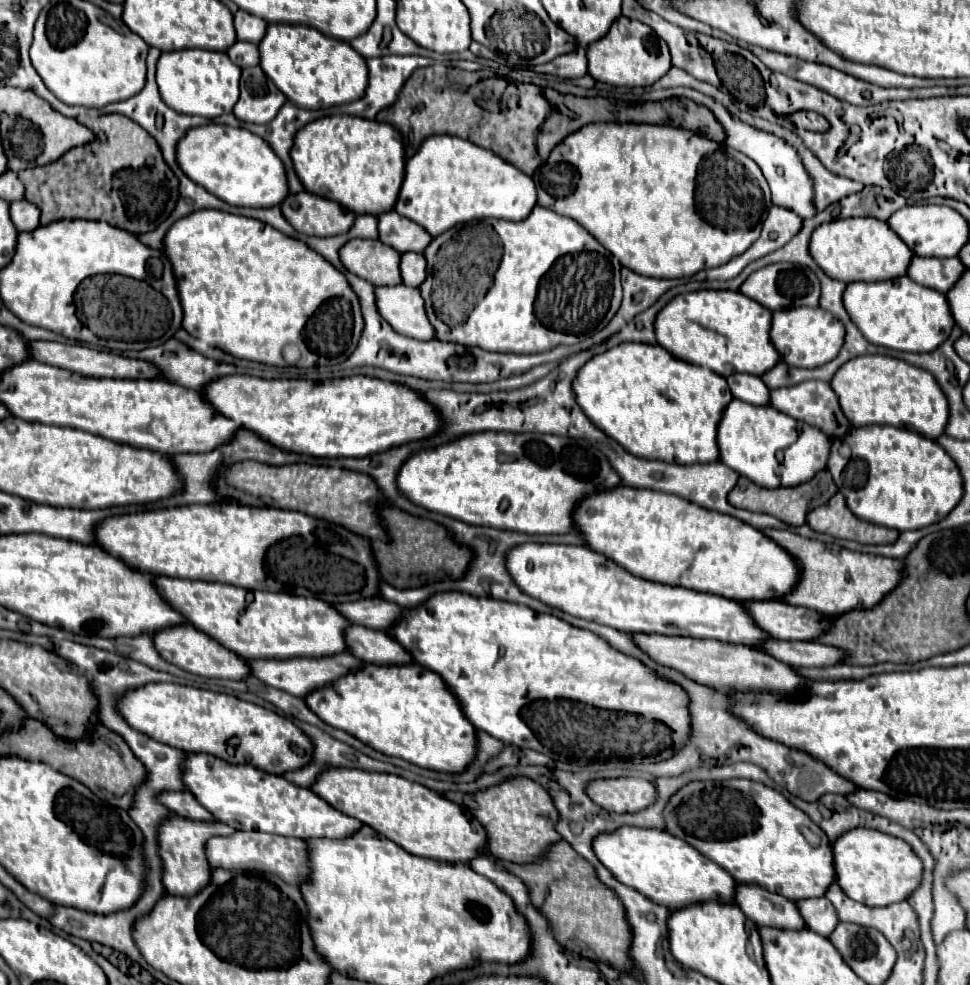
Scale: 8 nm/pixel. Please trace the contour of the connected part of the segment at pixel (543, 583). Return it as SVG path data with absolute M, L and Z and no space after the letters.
M521 544L509 552L509 572L529 596L569 612L571 616L593 620L625 632L711 638L729 644L761 648L771 636L755 624L741 602L725 600L717 594L697 592L681 586L649 582L633 576L607 556L587 546L565 544Z

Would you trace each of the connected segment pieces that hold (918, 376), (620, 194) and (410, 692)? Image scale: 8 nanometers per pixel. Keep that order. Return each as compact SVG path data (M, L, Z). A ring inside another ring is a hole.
M859 356L845 362L831 380L843 414L853 427L872 424L891 425L921 432L931 440L937 440L949 420L949 404L941 386L923 368L911 366L903 360L891 356Z
M631 122L589 124L555 146L549 158L553 158L549 162L573 164L579 180L575 192L561 196L561 200L557 200L553 192L545 192L541 188L539 204L577 220L589 234L609 248L625 268L633 268L633 272L641 272L645 276L692 277L705 268L727 264L759 238L761 224L771 206L765 178L751 158L685 128Z
M365 664L363 670L351 672L325 688L311 692L309 696L305 696L305 702L329 726L335 726L339 730L353 734L357 740L369 744L371 748L375 748L387 756L403 758L421 768L449 772L449 774L461 774L477 756L475 726L467 720L459 700L449 690L449 686L443 682L443 678L421 664L407 664L407 666Z

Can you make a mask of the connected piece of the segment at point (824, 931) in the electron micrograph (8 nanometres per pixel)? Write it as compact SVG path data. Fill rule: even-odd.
M807 898L807 900L799 900L797 908L801 912L801 916L807 922L807 928L821 934L821 936L829 936L829 932L835 930L835 926L839 924L837 918L837 910L835 906L827 900L827 898Z

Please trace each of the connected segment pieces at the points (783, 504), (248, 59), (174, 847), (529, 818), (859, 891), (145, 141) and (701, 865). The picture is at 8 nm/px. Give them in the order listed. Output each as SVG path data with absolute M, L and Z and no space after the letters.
M821 470L817 472L817 476L801 486L795 486L795 488L761 488L757 484L753 484L749 478L741 476L739 482L735 484L735 488L729 492L729 502L737 508L745 508L745 510L751 510L751 512L763 512L763 514L771 514L775 518L779 518L781 522L789 524L789 526L801 526L805 524L805 518L809 514L811 508L817 508L817 506L823 506L833 494L837 492L837 486L831 478L831 474L827 470Z
M235 42L235 44L227 50L227 54L229 54L229 58L231 58L239 68L249 68L249 66L257 66L257 64L259 64L257 44Z
M171 816L169 820L165 820L165 824L161 824L161 832L159 832L159 852L161 852L161 860L163 860L163 884L167 894L171 896L195 896L197 892L201 892L205 888L205 884L209 884L211 880L211 866L205 858L205 844L211 836L217 834L231 834L233 828L229 828L227 824L205 824L205 822L193 822L189 818L181 818L181 816Z
M511 778L499 786L481 790L477 794L467 794L463 804L473 812L473 816L483 824L489 834L487 850L505 862L529 864L535 862L547 848L561 840L555 824L559 822L559 812L551 796L529 778Z
M857 828L833 842L837 884L849 898L867 906L889 906L907 900L923 880L923 862L913 848L895 836L879 830Z
M105 114L105 140L97 138L85 148L73 148L67 154L63 154L61 160L47 166L23 170L19 172L19 176L25 184L25 198L37 204L37 208L41 210L41 224L51 224L63 218L85 218L103 220L133 234L145 234L155 230L163 220L167 220L179 200L179 180L173 174L173 170L165 164L155 138L149 138L147 130L143 130L139 124L121 114Z
M623 826L611 834L597 836L593 850L619 882L635 888L649 900L667 906L669 910L681 910L685 906L709 900L721 904L731 904L735 900L737 880L691 844L671 836L665 830Z

